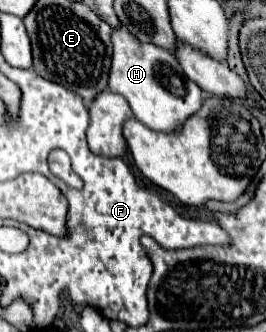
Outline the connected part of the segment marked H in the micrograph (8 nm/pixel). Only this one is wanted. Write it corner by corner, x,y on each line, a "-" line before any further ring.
116,27
112,31
112,69
108,75
108,87
122,95
134,117
142,121
148,129
154,131
170,131
176,129
184,117
190,117
200,109
202,103
202,89
184,77
184,71
180,69
180,63
176,57
152,43
138,41
128,29

